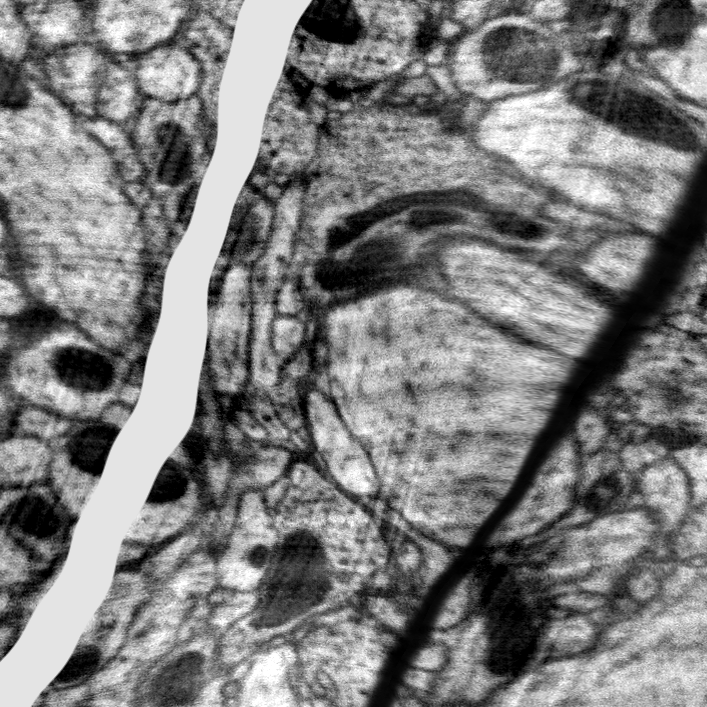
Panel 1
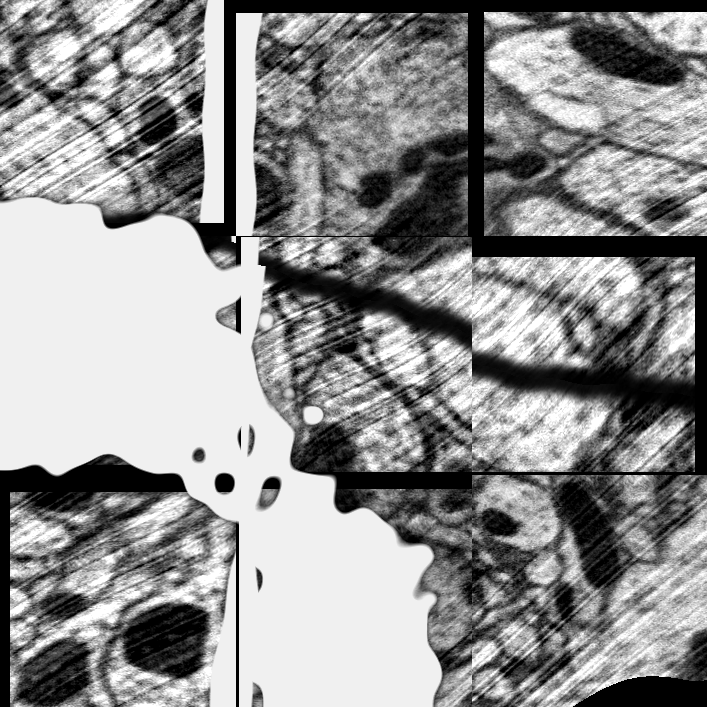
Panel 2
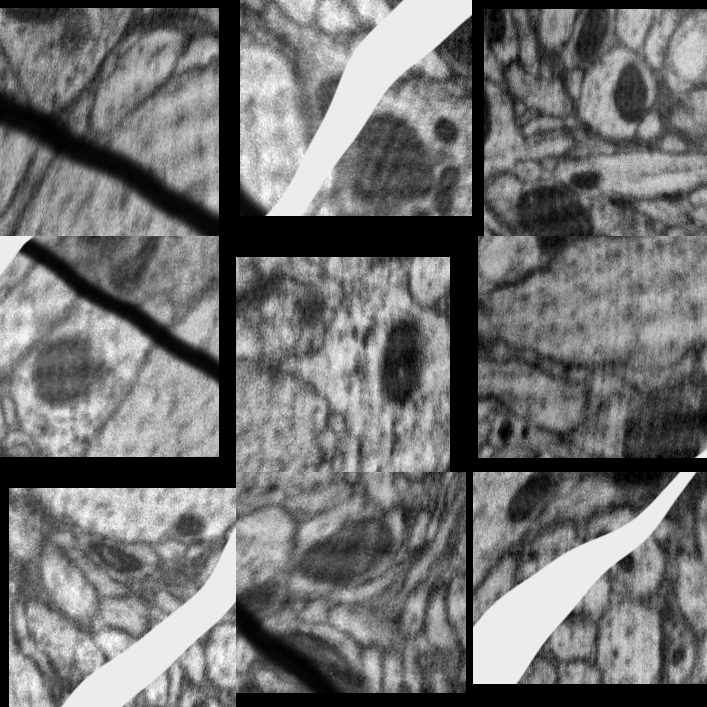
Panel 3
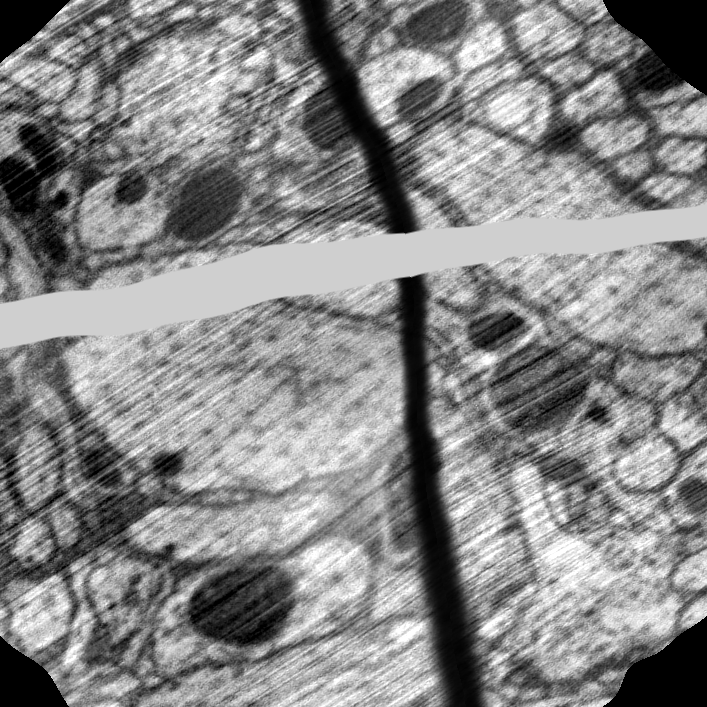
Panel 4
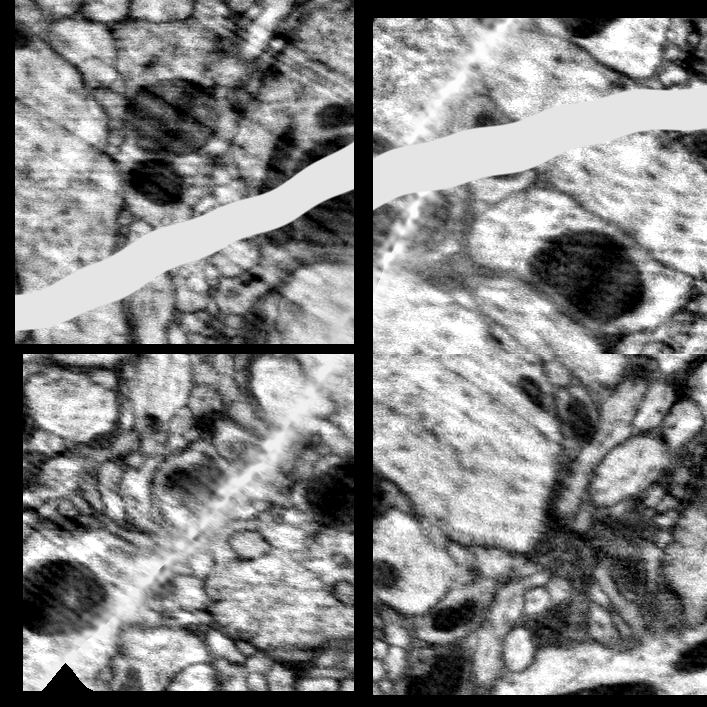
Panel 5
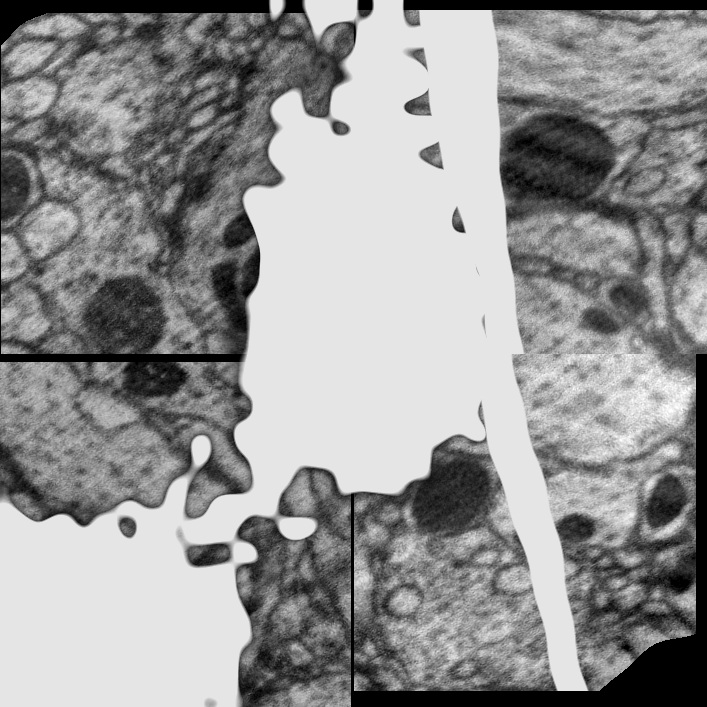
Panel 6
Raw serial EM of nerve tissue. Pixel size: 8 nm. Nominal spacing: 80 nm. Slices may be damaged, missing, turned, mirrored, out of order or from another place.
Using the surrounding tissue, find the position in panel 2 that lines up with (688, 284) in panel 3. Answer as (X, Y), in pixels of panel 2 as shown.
(58, 168)

